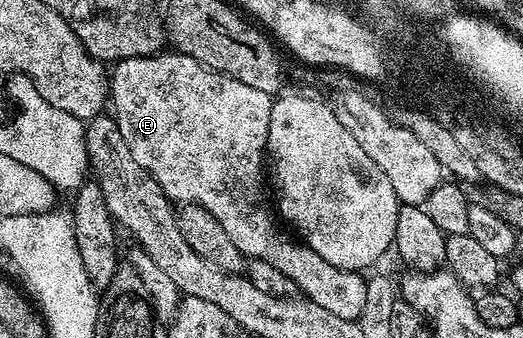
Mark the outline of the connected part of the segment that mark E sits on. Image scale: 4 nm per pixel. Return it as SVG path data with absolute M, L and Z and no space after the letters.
M161 50L154 56L139 56L138 58L117 60L113 68L116 69L111 69L110 72L110 108L113 108L111 111L114 113L118 130L122 130L122 138L126 138L126 146L130 146L130 154L134 154L134 162L138 162L138 166L142 166L155 178L158 186L162 186L162 190L168 195L169 200L180 206L186 204L202 205L207 212L214 214L214 218L221 224L222 230L226 230L226 234L230 234L230 242L234 242L234 246L238 246L238 250L244 253L245 257L265 259L266 262L276 266L286 278L293 279L299 291L307 299L318 302L318 306L338 314L338 318L350 318L351 320L359 321L362 314L362 306L366 306L366 286L368 285L368 280L361 273L342 270L338 266L330 266L330 262L326 262L326 258L314 254L314 250L310 250L307 244L293 238L291 235L288 237L286 233L280 232L279 226L281 227L281 225L278 223L273 209L269 205L269 209L264 205L266 149L268 146L270 110L272 109L273 97L262 90L254 90L254 86L246 86L246 82L238 82L234 78L223 76L221 72L210 70L206 66L202 66L194 58L184 56L181 52L175 50Z

